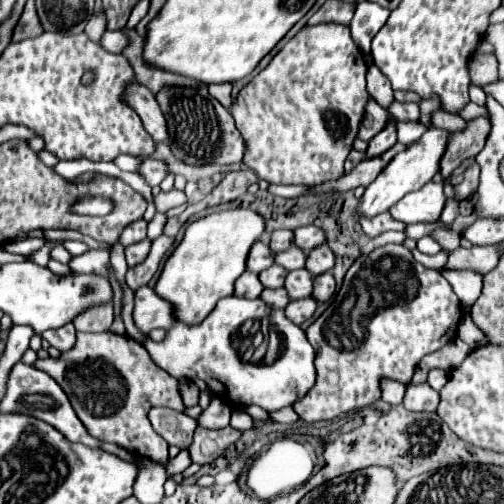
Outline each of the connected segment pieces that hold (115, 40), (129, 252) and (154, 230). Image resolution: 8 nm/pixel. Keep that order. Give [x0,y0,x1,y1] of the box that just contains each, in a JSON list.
[[101,30,129,54],[125,240,151,266],[147,213,168,241]]

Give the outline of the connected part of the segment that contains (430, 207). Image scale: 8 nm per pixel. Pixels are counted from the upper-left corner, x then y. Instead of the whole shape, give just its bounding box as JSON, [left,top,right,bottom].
[389,182,445,224]

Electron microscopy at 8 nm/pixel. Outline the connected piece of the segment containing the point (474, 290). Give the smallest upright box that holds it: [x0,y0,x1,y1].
[441,270,483,304]

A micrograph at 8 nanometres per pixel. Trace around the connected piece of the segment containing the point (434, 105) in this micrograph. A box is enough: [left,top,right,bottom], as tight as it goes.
[419,96,441,128]

